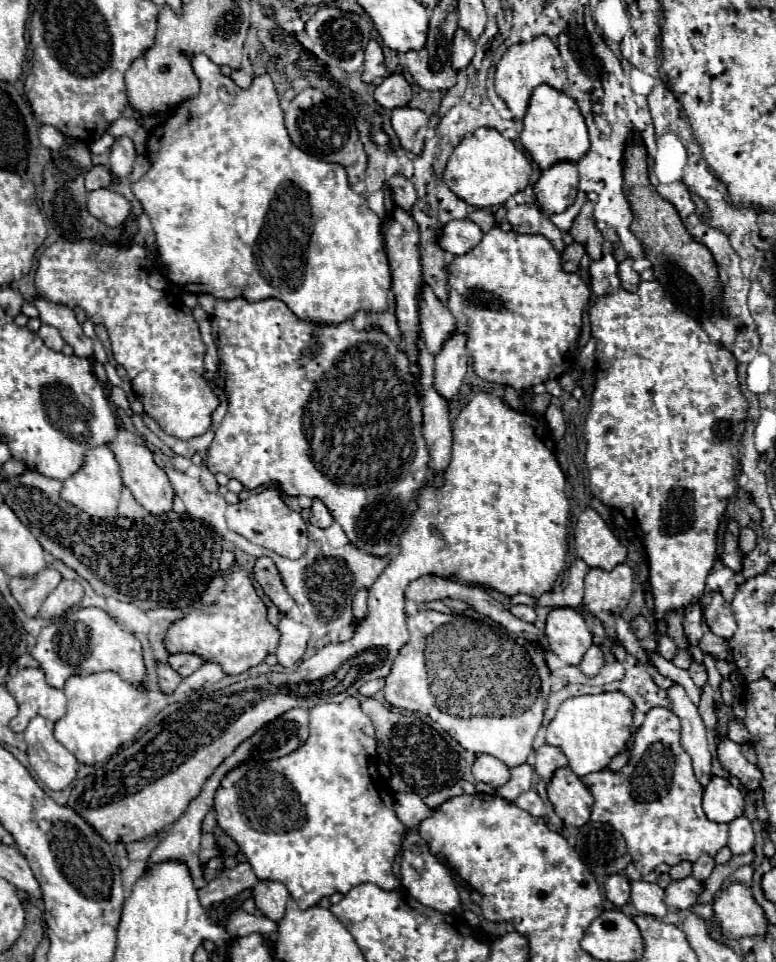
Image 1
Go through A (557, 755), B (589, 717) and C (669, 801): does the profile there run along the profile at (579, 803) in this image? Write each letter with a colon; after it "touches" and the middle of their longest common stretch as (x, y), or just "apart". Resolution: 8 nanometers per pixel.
A: touches (555, 770)
B: touches (573, 771)
C: touches (593, 799)

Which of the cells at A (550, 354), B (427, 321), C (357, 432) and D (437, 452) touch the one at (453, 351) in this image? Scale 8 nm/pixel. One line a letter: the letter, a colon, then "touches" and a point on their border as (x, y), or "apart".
A: touches (465, 346)
B: touches (444, 343)
C: apart
D: touches (433, 385)

